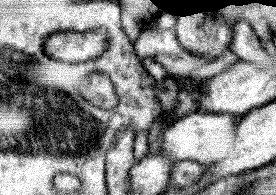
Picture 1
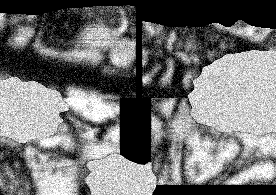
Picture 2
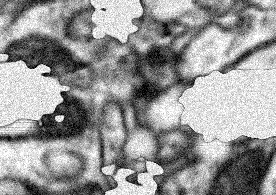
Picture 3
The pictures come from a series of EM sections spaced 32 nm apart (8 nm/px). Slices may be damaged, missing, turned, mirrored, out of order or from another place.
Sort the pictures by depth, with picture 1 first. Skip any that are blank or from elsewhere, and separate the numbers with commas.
1, 3, 2

